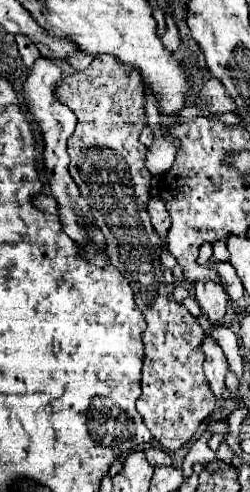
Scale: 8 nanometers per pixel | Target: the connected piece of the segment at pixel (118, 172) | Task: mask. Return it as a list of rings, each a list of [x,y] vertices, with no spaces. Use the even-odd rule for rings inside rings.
[[[98,55],[92,65],[86,71],[74,73],[56,87],[56,95],[60,103],[68,105],[76,117],[78,125],[76,131],[68,139],[68,155],[70,155],[70,175],[76,181],[80,195],[88,201],[90,213],[96,219],[96,225],[100,225],[100,231],[104,233],[108,241],[108,255],[110,261],[124,277],[128,277],[136,305],[146,317],[146,331],[142,333],[142,341],[146,347],[146,359],[142,367],[142,395],[136,401],[136,409],[142,415],[146,427],[154,435],[154,439],[164,447],[164,449],[180,449],[186,445],[200,421],[204,421],[216,407],[216,397],[208,385],[208,379],[202,371],[204,355],[200,353],[200,337],[204,337],[202,327],[194,319],[194,315],[180,307],[180,303],[174,301],[172,289],[174,289],[174,277],[172,273],[160,263],[160,253],[162,253],[162,239],[156,235],[154,227],[150,225],[150,217],[144,211],[148,201],[150,201],[150,191],[152,191],[152,173],[144,165],[146,157],[146,147],[140,143],[138,135],[142,127],[146,125],[144,117],[144,85],[142,85],[142,75],[136,69],[126,69],[114,55]]]

